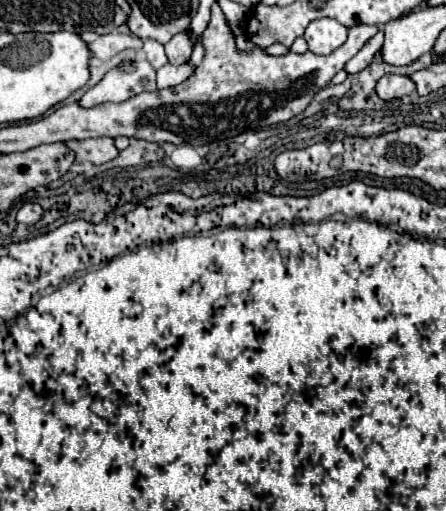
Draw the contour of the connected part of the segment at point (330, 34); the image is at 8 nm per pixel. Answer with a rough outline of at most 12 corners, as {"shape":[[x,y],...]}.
{"shape":[[332,18],[312,20],[308,50],[324,56],[344,44],[348,28]]}

